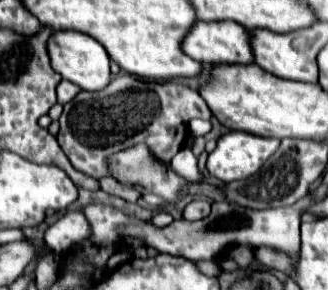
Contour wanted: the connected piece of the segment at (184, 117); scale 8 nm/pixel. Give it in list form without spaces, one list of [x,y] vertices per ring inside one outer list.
[[[123,74],[113,78],[105,90],[81,90],[71,102],[63,106],[57,142],[77,170],[93,178],[105,178],[107,158],[141,142],[155,150],[163,162],[171,162],[171,158],[187,142],[189,122],[193,118],[211,118],[211,110],[197,90],[191,90],[189,86],[173,80],[153,82]]]

